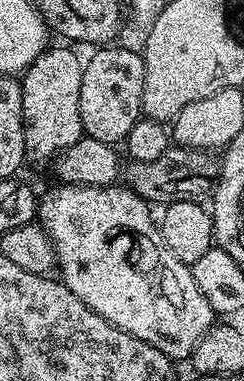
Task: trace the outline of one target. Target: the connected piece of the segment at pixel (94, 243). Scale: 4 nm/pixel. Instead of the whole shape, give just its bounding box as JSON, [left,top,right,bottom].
[36,183,215,361]

